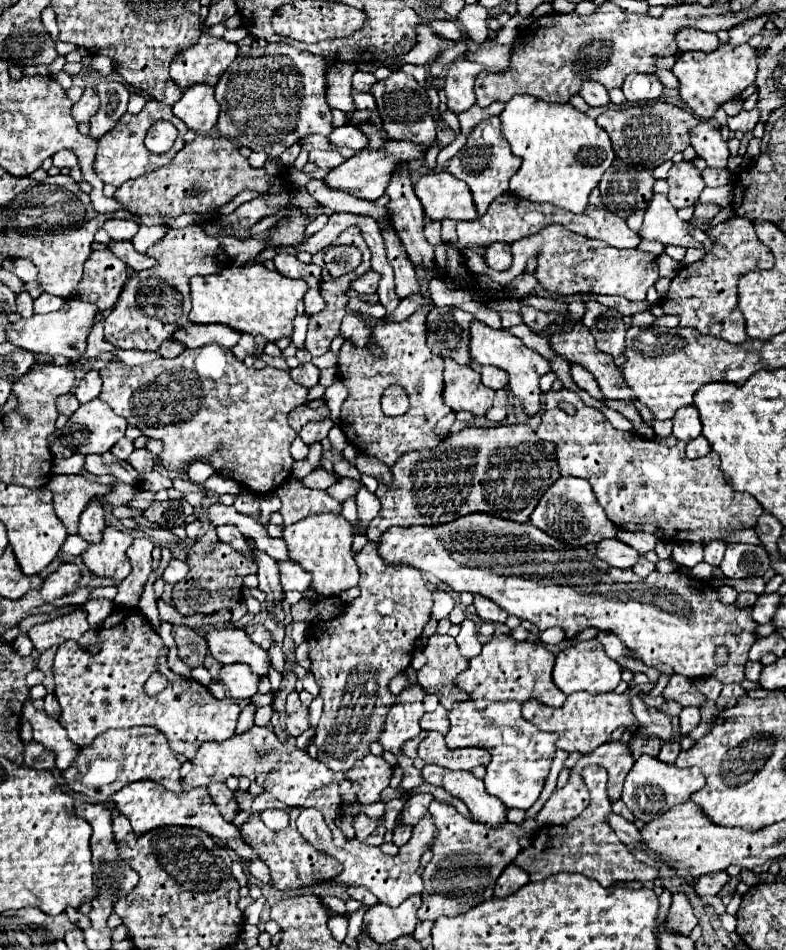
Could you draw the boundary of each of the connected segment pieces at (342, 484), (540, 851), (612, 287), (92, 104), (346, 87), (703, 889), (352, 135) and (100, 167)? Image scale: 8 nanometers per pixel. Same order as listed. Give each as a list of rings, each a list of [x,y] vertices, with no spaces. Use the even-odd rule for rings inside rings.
[[[345,477],[336,484],[333,484],[328,492],[330,492],[336,500],[344,502],[344,500],[348,500],[348,498],[354,498],[354,496],[358,494],[358,490],[360,490],[360,483],[355,482],[354,479]]]
[[[590,766],[590,786],[588,786],[592,796],[590,806],[566,826],[546,826],[534,838],[534,844],[518,854],[514,864],[524,868],[530,874],[532,882],[542,882],[548,876],[558,872],[584,874],[586,878],[598,880],[604,888],[610,888],[616,882],[634,882],[634,880],[652,882],[660,878],[658,868],[636,860],[636,856],[628,852],[628,848],[618,840],[618,836],[610,828],[606,820],[610,812],[610,800],[606,796],[606,780],[608,780],[608,774],[604,768]]]
[[[560,224],[546,226],[538,234],[526,236],[520,242],[514,242],[512,254],[514,254],[514,262],[512,262],[510,270],[506,270],[506,272],[488,270],[488,264],[476,252],[466,254],[466,266],[470,272],[486,274],[494,282],[506,286],[518,274],[524,272],[526,260],[536,256],[538,268],[536,268],[534,276],[540,282],[540,286],[544,286],[548,292],[554,292],[560,296],[574,296],[574,294],[588,294],[588,292],[590,294],[608,294],[608,296],[624,296],[626,300],[632,300],[632,302],[646,300],[648,288],[654,286],[654,282],[658,280],[658,264],[656,264],[654,254],[640,252],[636,248],[634,250],[618,250],[614,246],[608,246],[602,240],[592,240],[592,238],[574,234]]]
[[[86,88],[82,98],[72,106],[72,116],[76,122],[88,122],[100,108],[100,100],[92,88]]]
[[[336,62],[326,74],[326,102],[330,108],[342,112],[354,112],[354,102],[350,96],[352,74],[356,72],[354,62]]]
[[[716,872],[712,876],[708,874],[708,876],[700,878],[700,882],[696,884],[696,894],[700,894],[700,896],[716,896],[726,882],[728,882],[726,872]]]
[[[340,126],[340,128],[332,130],[332,134],[328,136],[328,142],[334,148],[348,146],[348,148],[354,148],[354,150],[362,150],[368,142],[368,136],[356,126]]]
[[[146,102],[146,106],[142,108],[140,114],[136,116],[130,116],[130,114],[124,114],[120,118],[120,122],[116,124],[116,128],[112,132],[108,132],[100,142],[98,142],[98,154],[96,154],[96,162],[94,162],[94,172],[100,176],[100,180],[104,184],[112,184],[112,186],[122,186],[126,180],[134,180],[138,176],[144,176],[148,174],[148,170],[156,170],[164,164],[170,164],[174,154],[184,146],[184,134],[186,134],[186,126],[184,122],[180,122],[174,114],[172,114],[172,108],[162,104],[162,102]],[[156,120],[168,120],[176,126],[178,130],[178,138],[176,138],[176,144],[172,146],[172,150],[164,152],[164,154],[152,154],[146,146],[144,146],[144,136],[146,132],[150,130],[150,126],[156,122]]]

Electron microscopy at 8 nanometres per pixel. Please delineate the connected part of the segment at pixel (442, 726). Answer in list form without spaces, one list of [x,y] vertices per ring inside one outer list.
[[[439,705],[435,711],[425,713],[420,724],[422,724],[422,730],[436,730],[442,736],[446,736],[446,732],[450,730],[448,711],[442,705]]]

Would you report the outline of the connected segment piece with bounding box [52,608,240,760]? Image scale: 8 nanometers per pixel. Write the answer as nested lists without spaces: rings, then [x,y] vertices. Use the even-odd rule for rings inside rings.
[[[116,608],[98,628],[98,636],[102,640],[98,654],[82,650],[76,642],[64,642],[52,664],[56,682],[54,694],[62,706],[60,724],[78,748],[92,744],[92,740],[108,728],[154,726],[168,738],[176,754],[184,754],[192,760],[204,742],[224,742],[234,736],[240,714],[236,700],[218,700],[200,682],[190,682],[174,674],[166,664],[168,646],[138,608]],[[154,672],[164,674],[168,686],[156,696],[148,696],[144,682]]]

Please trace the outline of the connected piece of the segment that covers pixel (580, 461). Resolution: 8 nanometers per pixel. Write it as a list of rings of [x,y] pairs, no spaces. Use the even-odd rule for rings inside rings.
[[[562,388],[558,392],[546,392],[546,410],[542,414],[542,424],[538,426],[536,434],[538,438],[556,446],[556,462],[560,476],[586,478],[592,484],[608,520],[622,530],[642,530],[654,534],[662,542],[698,542],[706,546],[714,540],[722,540],[724,532],[728,530],[754,528],[760,514],[764,512],[764,508],[752,494],[740,494],[728,486],[720,472],[720,458],[716,452],[710,452],[700,460],[690,460],[684,454],[686,442],[682,440],[678,440],[676,444],[658,444],[636,432],[620,432],[608,422],[608,418],[600,410],[586,406],[582,398],[568,388]],[[560,400],[574,404],[576,414],[568,416],[566,412],[562,412],[556,404]]]

